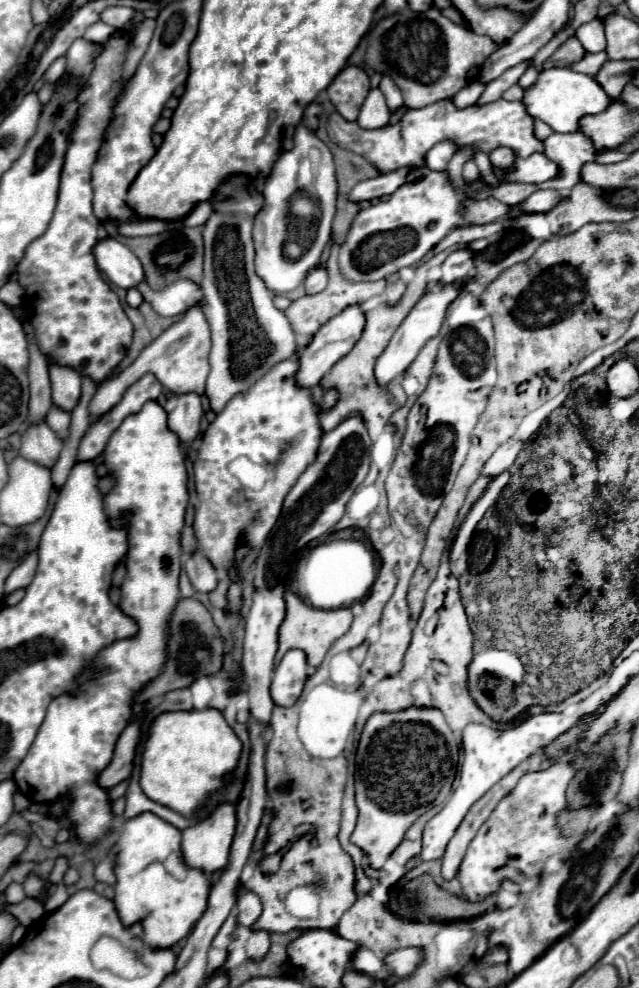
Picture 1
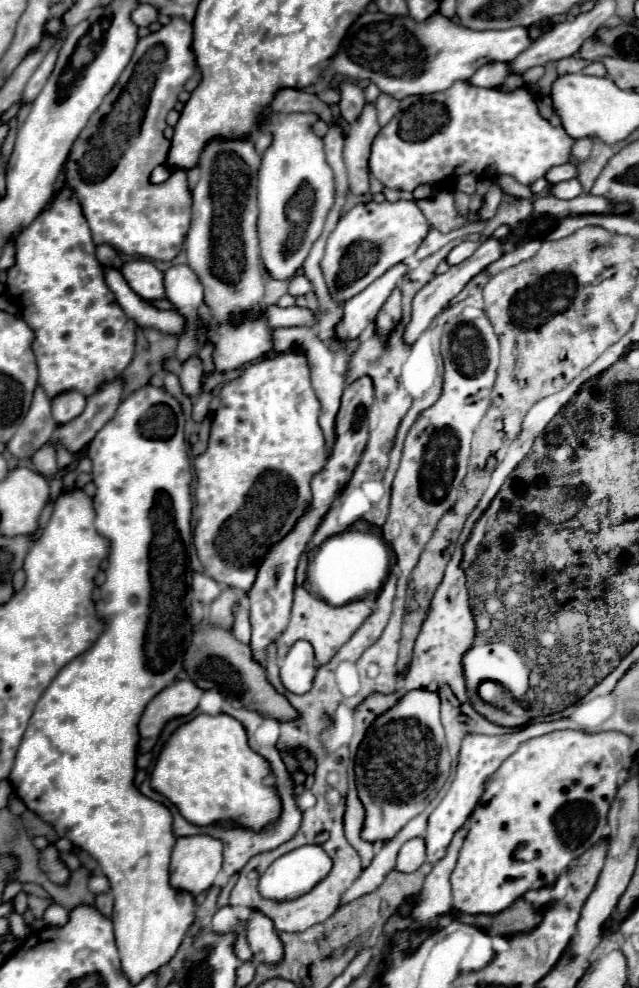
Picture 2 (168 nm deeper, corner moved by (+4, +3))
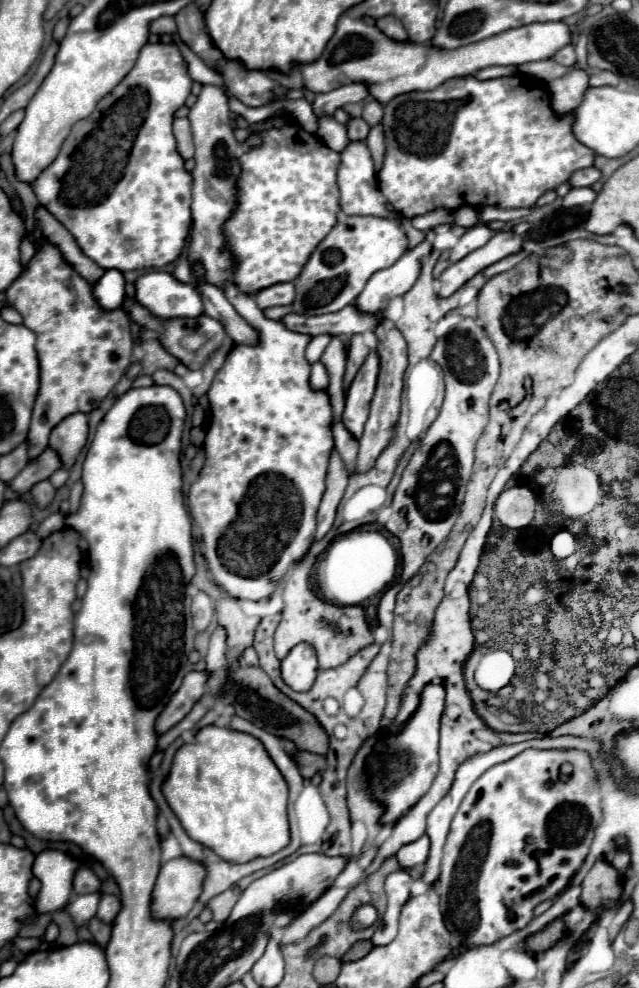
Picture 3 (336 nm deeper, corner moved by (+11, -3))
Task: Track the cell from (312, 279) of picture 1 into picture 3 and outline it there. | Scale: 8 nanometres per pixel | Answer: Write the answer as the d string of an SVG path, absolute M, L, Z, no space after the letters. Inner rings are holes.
M293 282L273 284L273 286L263 288L261 292L257 292L257 294L255 294L255 300L257 300L257 304L259 304L261 308L293 304L293 300L295 300L295 284L293 284Z

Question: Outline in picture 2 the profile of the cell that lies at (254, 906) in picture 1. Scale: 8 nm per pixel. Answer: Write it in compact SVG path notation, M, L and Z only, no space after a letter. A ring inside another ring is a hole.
M252 912L246 920L246 938L256 964L278 964L284 960L284 944L272 920L262 912Z

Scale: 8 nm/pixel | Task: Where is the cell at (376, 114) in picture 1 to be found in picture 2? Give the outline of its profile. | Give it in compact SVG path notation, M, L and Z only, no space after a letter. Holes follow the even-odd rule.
M366 104L362 116L354 124L350 124L350 130L346 134L344 162L348 168L350 192L354 196L364 196L370 190L368 158L370 158L372 138L376 138L378 130L380 126L376 120L376 108L372 104Z

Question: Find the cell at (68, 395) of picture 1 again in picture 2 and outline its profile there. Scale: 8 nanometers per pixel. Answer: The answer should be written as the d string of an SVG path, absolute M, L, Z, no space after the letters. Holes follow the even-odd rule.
M64 392L52 400L52 418L56 418L56 424L68 424L76 416L82 414L86 406L86 398L80 392Z

